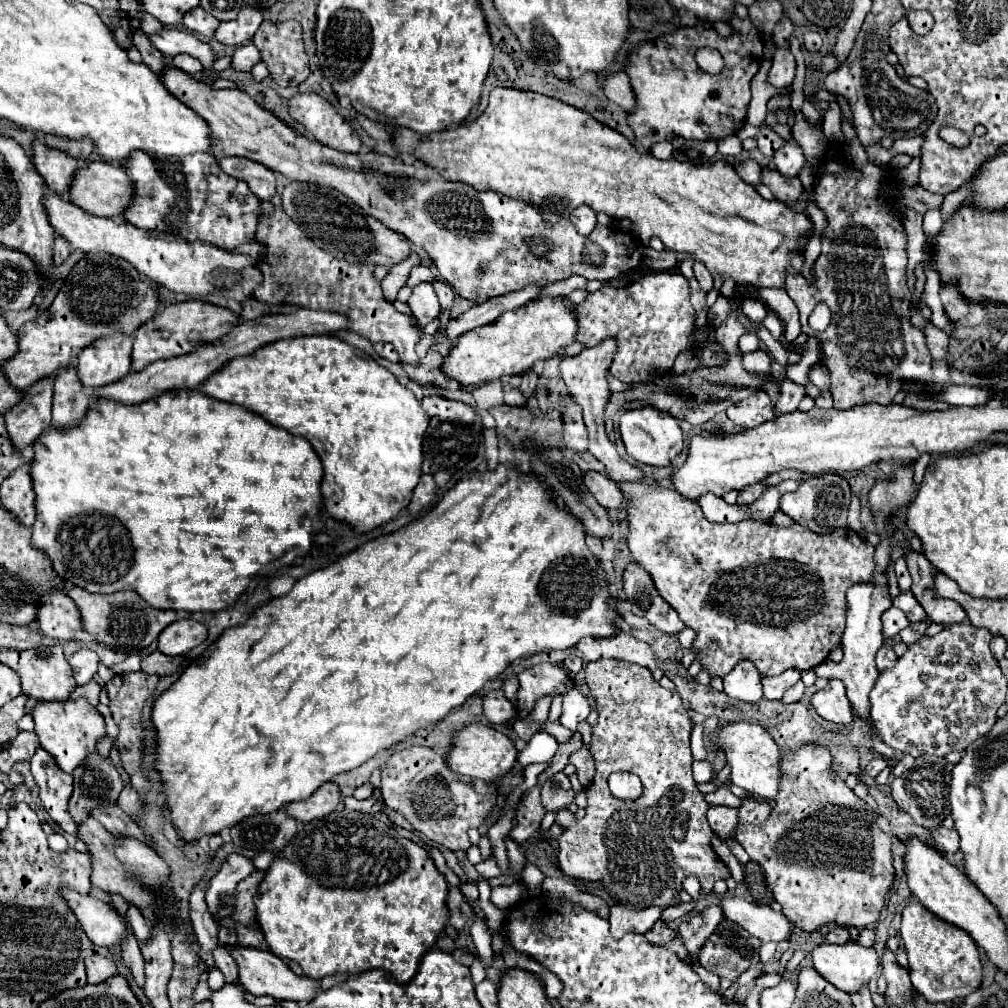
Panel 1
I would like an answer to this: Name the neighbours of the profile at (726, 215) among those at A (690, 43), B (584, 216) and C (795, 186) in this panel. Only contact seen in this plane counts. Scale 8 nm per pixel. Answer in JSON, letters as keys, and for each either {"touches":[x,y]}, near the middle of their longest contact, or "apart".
{"A":{"touches":[639,148]},"B":{"touches":[581,205]},"C":{"touches":[782,202]}}

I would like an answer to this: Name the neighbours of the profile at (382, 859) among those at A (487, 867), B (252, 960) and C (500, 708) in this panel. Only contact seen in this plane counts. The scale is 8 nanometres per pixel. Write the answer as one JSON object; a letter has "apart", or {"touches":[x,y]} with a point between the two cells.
{"A":"apart","B":{"touches":[277,955]},"C":"apart"}

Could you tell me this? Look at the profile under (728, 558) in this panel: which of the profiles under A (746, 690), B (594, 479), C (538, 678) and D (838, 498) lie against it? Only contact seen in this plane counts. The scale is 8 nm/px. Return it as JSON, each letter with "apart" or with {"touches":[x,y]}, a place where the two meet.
{"A":{"touches":[749,662]},"B":{"touches":[619,489]},"C":"apart","D":{"touches":[816,532]}}

